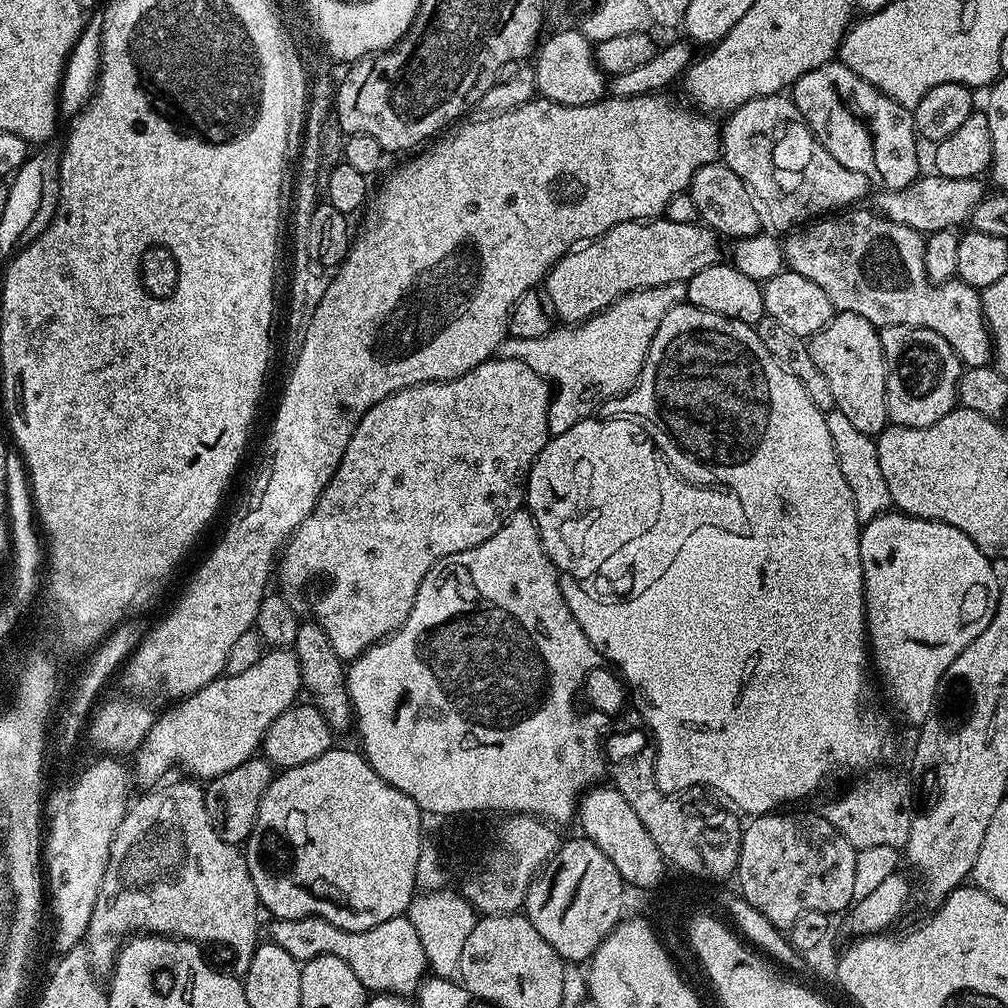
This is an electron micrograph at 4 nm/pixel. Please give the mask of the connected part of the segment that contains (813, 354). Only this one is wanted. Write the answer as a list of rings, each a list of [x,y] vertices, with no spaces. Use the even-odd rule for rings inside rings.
[[[836,312],[831,322],[820,332],[815,332],[807,341],[810,358],[814,358],[814,366],[826,374],[826,382],[830,382],[830,391],[834,394],[835,409],[850,418],[855,429],[866,435],[875,437],[889,427],[888,399],[886,398],[886,362],[880,341],[879,331],[873,324],[866,322],[858,314]]]

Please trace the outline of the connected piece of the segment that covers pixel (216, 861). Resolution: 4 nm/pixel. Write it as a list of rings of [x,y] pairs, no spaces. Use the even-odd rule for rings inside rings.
[[[180,779],[184,780],[176,780],[173,784],[164,782],[145,791],[148,792],[145,796],[137,795],[116,831],[112,856],[98,890],[86,937],[86,947],[97,973],[107,973],[115,965],[120,948],[133,934],[170,936],[204,946],[225,944],[236,955],[237,969],[240,970],[250,966],[250,958],[256,953],[256,931],[260,928],[262,905],[256,896],[243,851],[221,838],[204,805],[204,788],[195,779]]]

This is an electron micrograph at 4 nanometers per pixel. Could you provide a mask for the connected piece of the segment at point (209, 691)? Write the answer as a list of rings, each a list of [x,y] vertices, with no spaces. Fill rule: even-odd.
[[[286,648],[267,651],[254,666],[250,666],[250,670],[242,670],[242,674],[225,675],[219,680],[210,681],[206,687],[199,688],[183,702],[177,703],[180,704],[177,708],[172,708],[169,712],[160,712],[155,717],[150,732],[134,753],[135,783],[148,784],[144,786],[159,785],[165,779],[164,772],[176,767],[184,771],[181,773],[191,774],[207,782],[215,776],[234,770],[234,766],[242,766],[242,762],[257,755],[274,718],[282,715],[287,708],[293,707],[298,700],[296,695],[301,695],[301,692],[300,664],[296,660],[295,651]]]

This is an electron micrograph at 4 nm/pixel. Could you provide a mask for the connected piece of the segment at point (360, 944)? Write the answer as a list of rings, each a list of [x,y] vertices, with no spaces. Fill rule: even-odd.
[[[407,915],[395,916],[390,918],[390,922],[382,922],[361,932],[342,930],[317,916],[307,916],[301,920],[276,920],[273,925],[271,943],[282,946],[286,954],[301,962],[319,956],[342,958],[342,962],[358,974],[358,982],[362,982],[364,989],[372,994],[411,997],[429,971],[428,959],[422,950],[422,938],[418,938],[418,930],[414,930]]]

